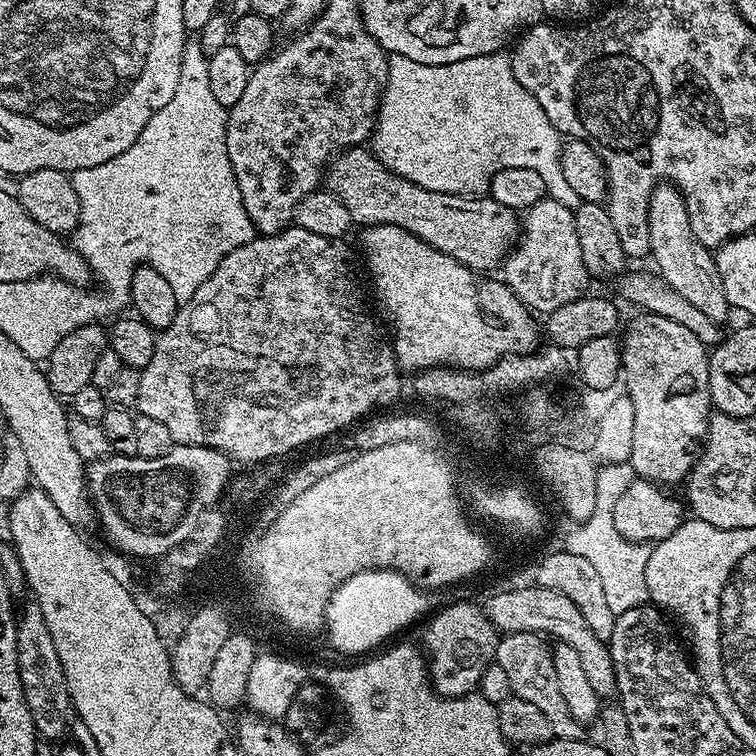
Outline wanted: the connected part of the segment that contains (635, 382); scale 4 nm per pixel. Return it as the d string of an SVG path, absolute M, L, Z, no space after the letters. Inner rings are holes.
M653 312L636 314L623 329L622 376L628 379L626 393L634 404L634 438L630 463L637 477L652 481L657 486L687 481L700 449L708 438L708 422L713 415L708 377L709 349L691 330L674 322L674 318L662 318Z

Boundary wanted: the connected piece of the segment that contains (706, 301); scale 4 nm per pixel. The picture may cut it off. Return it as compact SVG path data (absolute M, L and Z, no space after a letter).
M662 182L652 192L647 210L647 228L650 230L649 253L658 266L657 273L668 285L673 286L686 302L706 314L706 318L723 325L728 312L730 313L730 305L726 298L722 274L718 274L716 257L711 249L698 242L693 227L690 226L684 196L675 185Z

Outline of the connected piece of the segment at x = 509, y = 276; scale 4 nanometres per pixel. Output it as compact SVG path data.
M546 198L522 216L522 235L502 265L502 279L509 290L533 313L547 314L585 295L590 277L582 262L575 211Z

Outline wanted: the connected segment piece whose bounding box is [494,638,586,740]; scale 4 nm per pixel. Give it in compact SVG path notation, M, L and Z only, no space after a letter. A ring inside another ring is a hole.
M501 638L496 647L495 667L504 671L508 679L511 691L518 698L526 698L526 702L538 706L546 718L552 723L552 735L558 740L582 740L586 736L585 725L580 724L570 714L566 706L566 698L558 691L558 674L554 674L554 662L552 661L552 648L547 643L536 644L535 638L521 642L510 642L507 638Z

